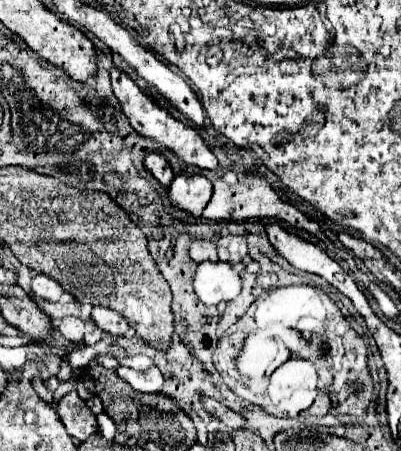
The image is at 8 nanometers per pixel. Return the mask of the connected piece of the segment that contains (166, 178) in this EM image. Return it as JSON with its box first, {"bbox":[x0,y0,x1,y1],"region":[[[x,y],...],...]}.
{"bbox":[144,152,174,188],"region":[[[158,152],[148,154],[146,160],[144,160],[144,166],[146,166],[146,170],[148,170],[164,188],[170,186],[172,178],[174,178],[174,172],[172,172],[172,168],[168,166],[168,162],[164,160],[162,154],[158,154]]]}

